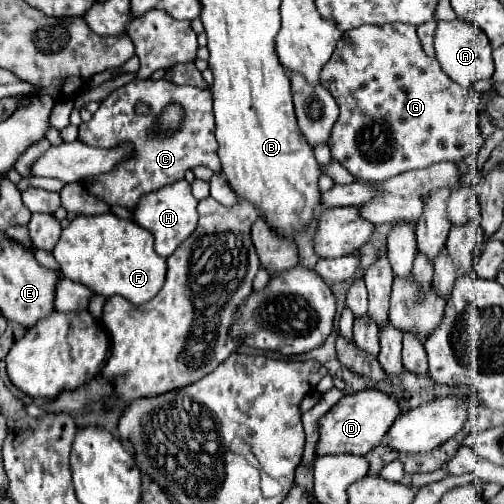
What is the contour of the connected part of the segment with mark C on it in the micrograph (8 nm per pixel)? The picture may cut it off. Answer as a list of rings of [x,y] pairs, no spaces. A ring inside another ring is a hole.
[[[137,79],[131,81],[117,91],[113,91],[105,101],[101,101],[99,109],[93,113],[89,123],[79,125],[79,141],[91,147],[115,147],[123,141],[131,141],[135,147],[135,157],[123,161],[113,173],[93,177],[93,183],[87,185],[87,191],[95,197],[103,199],[109,205],[121,205],[127,209],[135,209],[143,195],[159,191],[165,185],[177,183],[183,179],[187,169],[197,165],[205,165],[215,173],[221,171],[221,163],[217,157],[217,141],[213,135],[213,109],[211,109],[211,91],[175,85],[167,79]],[[143,101],[151,107],[149,115],[137,115],[135,105]],[[167,105],[181,105],[183,121],[179,129],[173,133],[159,133],[157,119],[165,111]]]

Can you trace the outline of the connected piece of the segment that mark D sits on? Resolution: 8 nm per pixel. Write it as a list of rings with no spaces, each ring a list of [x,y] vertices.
[[[365,389],[361,393],[345,395],[319,419],[319,441],[315,455],[365,455],[381,443],[381,437],[389,431],[389,425],[393,425],[397,415],[397,401],[393,401],[387,393]]]

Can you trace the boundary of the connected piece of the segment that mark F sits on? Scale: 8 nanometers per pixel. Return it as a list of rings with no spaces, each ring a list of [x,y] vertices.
[[[113,213],[75,217],[75,221],[71,221],[69,227],[63,229],[63,233],[53,249],[53,257],[57,259],[63,277],[67,277],[75,283],[87,285],[95,295],[103,295],[105,299],[113,297],[113,295],[121,295],[127,301],[131,301],[133,305],[145,305],[159,293],[159,289],[165,283],[165,259],[155,253],[153,235],[147,229],[139,227],[137,223],[119,219]]]

